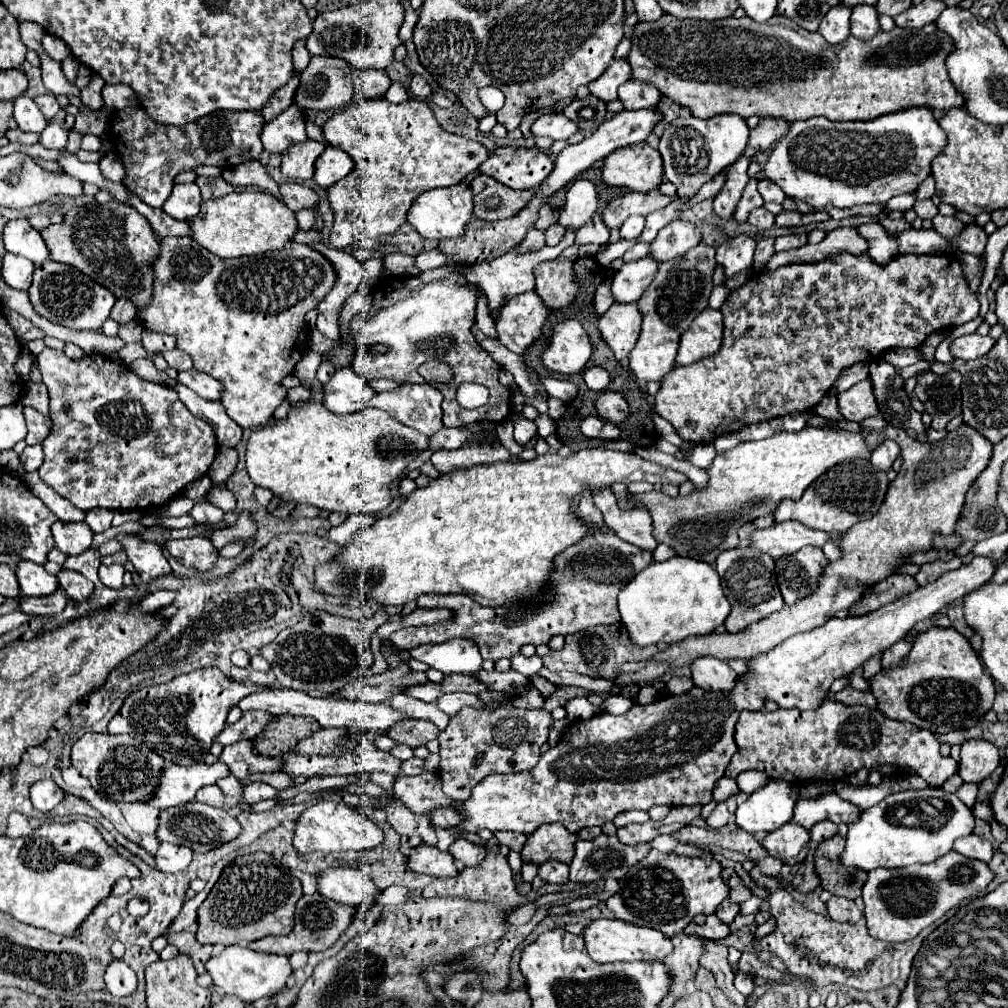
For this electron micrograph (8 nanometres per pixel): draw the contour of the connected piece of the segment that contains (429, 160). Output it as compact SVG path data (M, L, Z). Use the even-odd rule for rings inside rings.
M385 98L355 102L353 106L335 112L321 126L321 132L331 146L341 148L355 162L355 168L349 172L349 176L327 188L329 202L335 212L335 226L329 236L333 248L347 248L367 238L397 232L401 224L407 222L407 210L421 192L459 184L491 156L491 152L483 144L443 130L429 104L417 98L405 100L401 104L391 104Z

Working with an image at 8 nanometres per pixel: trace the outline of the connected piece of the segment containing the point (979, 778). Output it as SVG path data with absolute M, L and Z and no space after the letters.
M967 740L961 746L959 776L965 782L983 782L999 766L999 750L985 740Z

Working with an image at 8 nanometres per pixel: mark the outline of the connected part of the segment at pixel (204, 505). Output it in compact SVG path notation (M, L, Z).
M199 502L199 504L189 512L189 516L195 518L197 524L217 524L217 522L223 520L223 514L225 514L225 512L223 512L221 508L213 506L213 504L209 504L209 502Z

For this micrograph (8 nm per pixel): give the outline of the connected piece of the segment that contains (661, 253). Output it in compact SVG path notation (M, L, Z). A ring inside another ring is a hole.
M673 220L659 230L657 238L651 242L649 254L659 262L667 262L671 258L683 256L689 248L697 246L699 242L701 232L695 224L687 220Z

